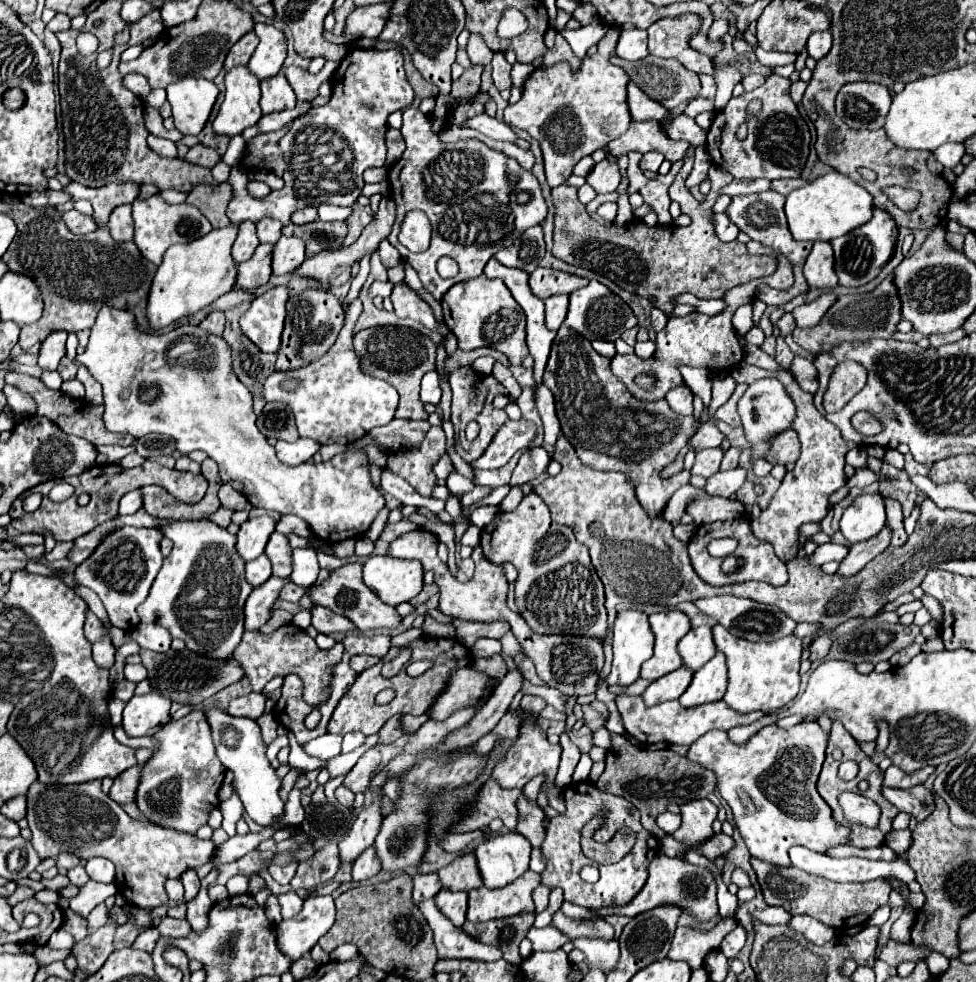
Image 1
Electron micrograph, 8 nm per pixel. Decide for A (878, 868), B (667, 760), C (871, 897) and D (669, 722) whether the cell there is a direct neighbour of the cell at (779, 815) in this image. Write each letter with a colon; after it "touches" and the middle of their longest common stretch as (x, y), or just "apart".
A: touches (802, 846)
B: touches (705, 767)
C: touches (770, 862)
D: touches (705, 734)

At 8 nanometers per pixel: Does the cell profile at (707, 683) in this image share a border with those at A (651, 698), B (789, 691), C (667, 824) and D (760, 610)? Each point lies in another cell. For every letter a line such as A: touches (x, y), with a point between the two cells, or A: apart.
A: touches (687, 686)
B: touches (726, 671)
C: apart
D: apart

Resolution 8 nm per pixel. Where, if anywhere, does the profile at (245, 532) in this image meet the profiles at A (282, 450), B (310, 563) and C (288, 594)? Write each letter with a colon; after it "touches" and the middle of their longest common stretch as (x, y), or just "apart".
A: apart
B: apart
C: apart

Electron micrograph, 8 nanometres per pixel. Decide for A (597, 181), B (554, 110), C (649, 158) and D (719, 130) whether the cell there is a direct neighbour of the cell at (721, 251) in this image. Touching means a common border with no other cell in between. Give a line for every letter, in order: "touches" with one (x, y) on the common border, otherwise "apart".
A: touches (592, 187)
B: touches (621, 134)
C: touches (657, 151)
D: touches (725, 170)

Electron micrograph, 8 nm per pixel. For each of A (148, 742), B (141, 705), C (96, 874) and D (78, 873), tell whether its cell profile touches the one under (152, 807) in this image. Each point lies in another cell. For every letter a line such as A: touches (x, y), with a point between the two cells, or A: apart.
A: touches (159, 743)
B: touches (161, 726)
C: apart
D: apart

